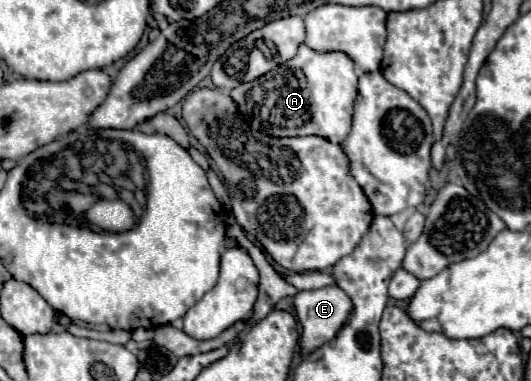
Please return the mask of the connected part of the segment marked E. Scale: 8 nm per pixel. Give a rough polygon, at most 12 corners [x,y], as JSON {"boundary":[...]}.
{"boundary":[[337,285],[299,291],[303,357],[331,341],[351,313]]}

